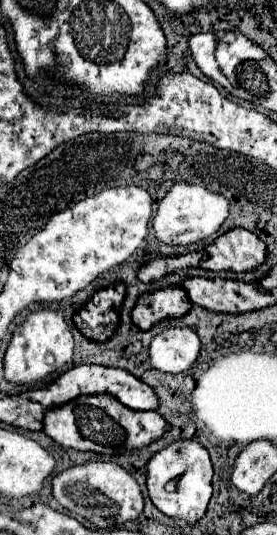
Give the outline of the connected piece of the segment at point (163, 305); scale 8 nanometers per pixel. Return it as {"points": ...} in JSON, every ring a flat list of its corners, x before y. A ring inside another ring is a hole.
{"points":[[179,286,163,288,163,290,153,290,143,294,135,308,133,308,133,324,139,330,149,330,161,320,173,320,179,316,185,316,189,312,191,300,187,298,185,290]]}

